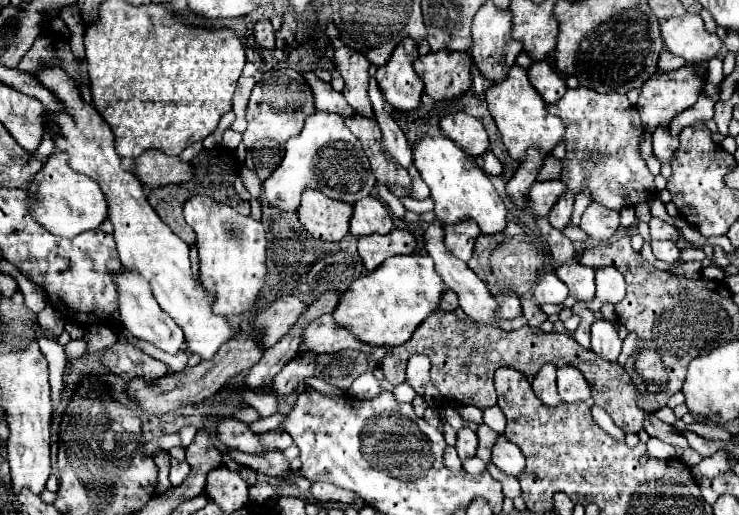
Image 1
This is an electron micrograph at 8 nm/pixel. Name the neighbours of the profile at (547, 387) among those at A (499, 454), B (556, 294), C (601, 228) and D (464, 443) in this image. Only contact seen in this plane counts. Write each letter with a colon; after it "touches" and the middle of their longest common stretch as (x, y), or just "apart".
A: apart
B: apart
C: apart
D: apart

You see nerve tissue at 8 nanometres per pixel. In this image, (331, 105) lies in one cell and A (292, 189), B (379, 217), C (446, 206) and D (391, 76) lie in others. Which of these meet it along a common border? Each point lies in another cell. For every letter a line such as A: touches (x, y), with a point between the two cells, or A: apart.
A: touches (331, 112)
B: apart
C: apart
D: apart

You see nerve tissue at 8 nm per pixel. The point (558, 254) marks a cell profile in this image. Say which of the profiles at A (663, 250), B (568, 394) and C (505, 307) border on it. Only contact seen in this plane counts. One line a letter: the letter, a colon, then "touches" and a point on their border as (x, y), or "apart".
A: apart
B: apart
C: apart

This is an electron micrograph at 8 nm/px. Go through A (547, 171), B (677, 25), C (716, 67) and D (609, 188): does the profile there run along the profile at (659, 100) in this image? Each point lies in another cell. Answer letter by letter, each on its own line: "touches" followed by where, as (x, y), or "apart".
A: apart
B: touches (697, 63)
C: touches (706, 71)
D: touches (640, 118)

